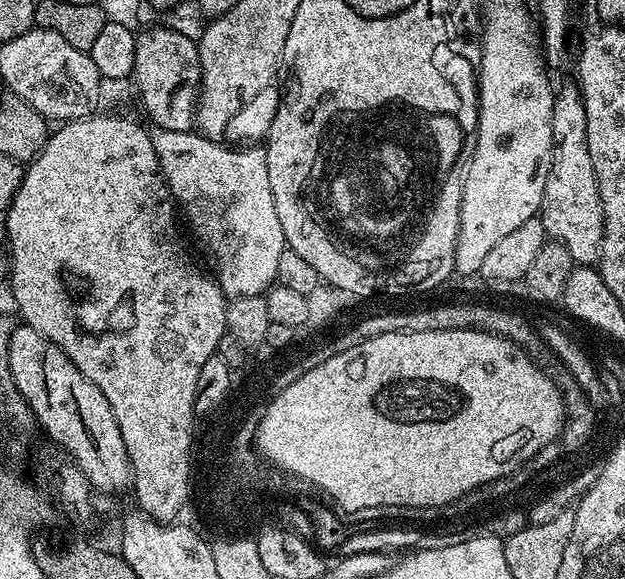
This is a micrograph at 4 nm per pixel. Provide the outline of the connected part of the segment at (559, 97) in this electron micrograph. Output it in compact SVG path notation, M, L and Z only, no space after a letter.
M577 86L557 90L550 124L554 152L550 154L550 172L544 185L540 218L547 236L553 242L562 243L575 264L594 265L602 249L604 213L592 153L588 153L588 117L584 113L582 93Z

